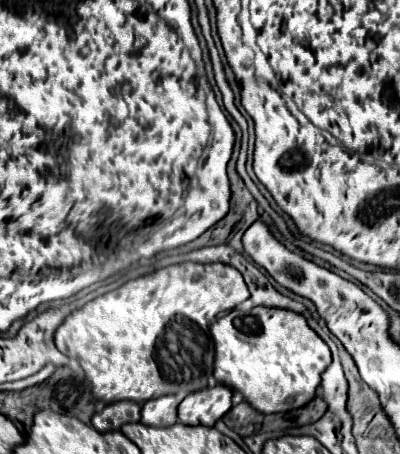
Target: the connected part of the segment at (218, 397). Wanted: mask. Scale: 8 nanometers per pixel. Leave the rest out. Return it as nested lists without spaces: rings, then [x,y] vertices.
[[[218,384],[188,394],[178,406],[178,420],[188,426],[214,426],[232,408],[232,390]]]

